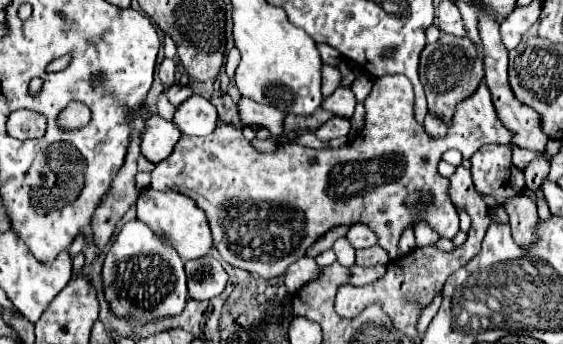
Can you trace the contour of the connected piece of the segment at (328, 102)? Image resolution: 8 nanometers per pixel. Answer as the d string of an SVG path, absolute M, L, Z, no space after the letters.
M339 87L333 95L329 95L329 97L323 99L323 107L321 109L327 109L333 115L339 115L339 117L347 117L349 119L353 115L355 103L357 103L357 99L351 93L351 89Z

